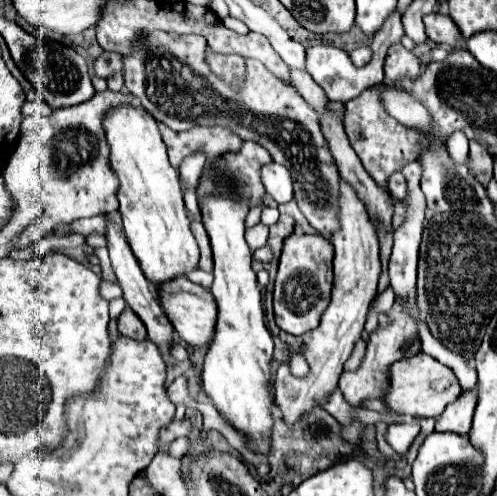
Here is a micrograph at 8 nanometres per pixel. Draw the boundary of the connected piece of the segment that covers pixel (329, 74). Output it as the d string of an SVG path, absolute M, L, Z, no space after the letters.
M394 12L392 18L388 18L388 22L384 22L384 30L380 32L378 38L374 38L374 56L372 62L364 68L356 68L353 65L349 55L344 50L336 48L336 46L328 46L328 44L320 44L320 46L312 46L306 50L306 68L312 74L312 78L324 88L326 96L334 102L348 102L352 98L356 98L362 90L380 84L384 80L384 61L386 58L386 50L390 48L390 44L398 44L404 36L402 24L400 24L400 14Z

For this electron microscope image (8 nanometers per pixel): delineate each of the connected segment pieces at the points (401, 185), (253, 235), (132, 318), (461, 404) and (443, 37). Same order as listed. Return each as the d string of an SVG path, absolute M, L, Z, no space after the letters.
M402 172L392 174L392 178L390 178L390 194L400 198L400 200L404 200L408 196L408 184L406 184L406 178L404 178Z
M256 224L254 228L246 230L246 242L248 242L250 250L262 248L266 244L266 238L268 238L268 228L264 224Z
M128 306L124 308L124 312L118 318L118 330L120 330L122 336L134 338L134 340L144 340L146 338L146 328L144 328L142 320Z
M476 390L462 392L460 398L452 406L448 406L448 410L444 410L444 414L436 420L436 430L468 436L474 408L476 408Z
M426 14L424 16L424 26L426 26L426 34L434 44L448 44L450 48L458 48L458 36L460 32L456 30L456 24L452 22L452 18L448 18L446 14Z

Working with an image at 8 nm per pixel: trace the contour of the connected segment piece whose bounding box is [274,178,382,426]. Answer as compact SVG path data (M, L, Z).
M340 178L340 196L338 196L338 222L340 228L328 236L334 246L334 290L332 302L322 314L320 326L306 334L302 354L310 366L310 372L302 378L290 372L288 362L280 362L274 378L274 396L282 420L288 426L294 426L314 408L322 408L330 394L338 388L338 378L344 372L344 362L350 358L356 342L362 338L366 314L370 302L376 298L378 278L382 272L380 266L380 246L376 238L376 228L368 218L364 202L358 198L356 190Z

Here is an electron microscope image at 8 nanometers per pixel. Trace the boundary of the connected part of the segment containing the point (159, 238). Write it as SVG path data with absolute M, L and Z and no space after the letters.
M120 106L106 114L104 130L110 144L110 166L120 180L118 212L132 254L148 282L160 288L178 276L188 276L188 272L198 270L200 252L190 230L178 172L168 160L156 120L142 106Z

